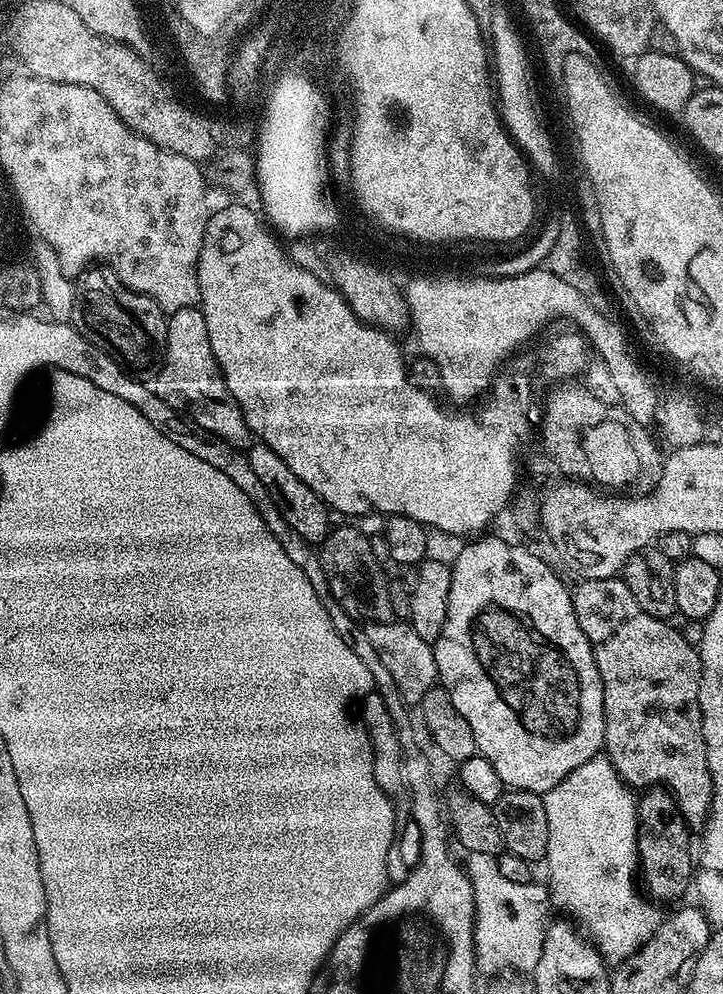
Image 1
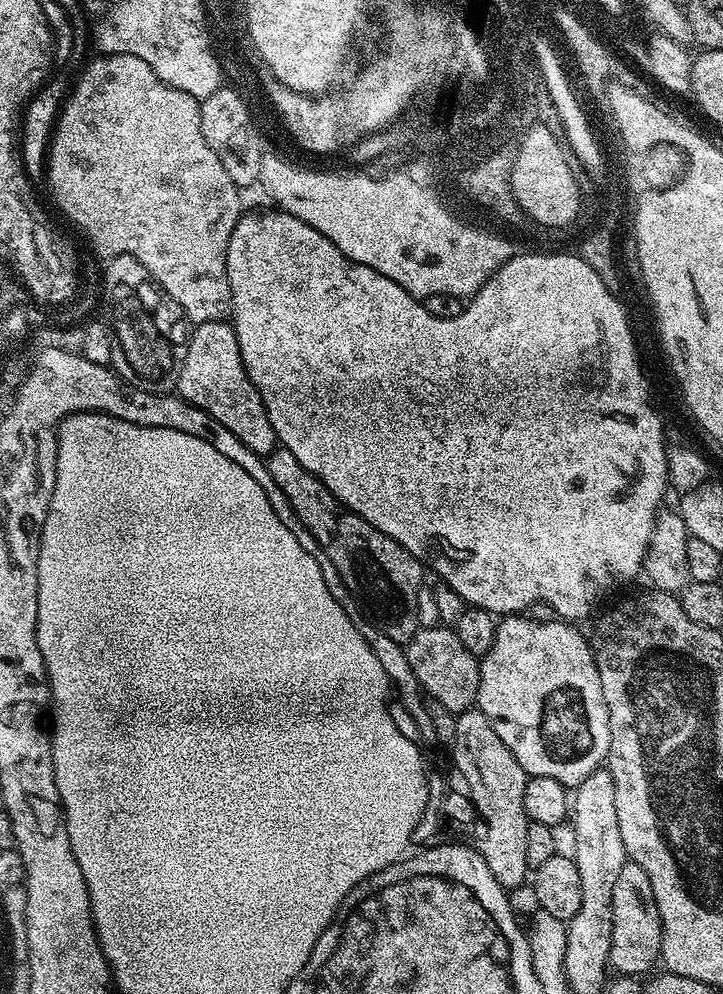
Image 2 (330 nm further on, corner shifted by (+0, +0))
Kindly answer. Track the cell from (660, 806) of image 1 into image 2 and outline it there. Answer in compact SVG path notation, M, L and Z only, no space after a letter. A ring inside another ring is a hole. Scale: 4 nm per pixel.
M626 862L618 882L614 882L612 899L612 933L610 934L610 954L608 963L620 974L639 974L652 963L660 960L662 942L662 922L658 914L658 902L654 898L654 886L642 866Z

